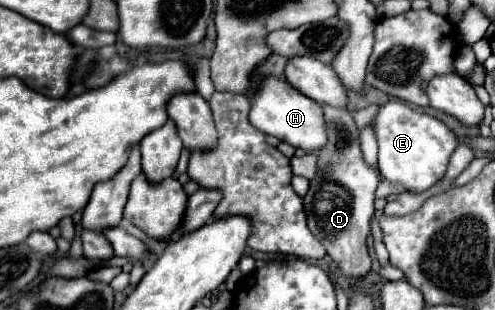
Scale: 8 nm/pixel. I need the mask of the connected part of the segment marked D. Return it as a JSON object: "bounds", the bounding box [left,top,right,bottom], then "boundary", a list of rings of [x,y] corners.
{"bounds":[305,105,381,281],"boundary":[[[323,105],[327,143],[317,155],[317,175],[309,181],[309,191],[305,199],[305,213],[311,233],[323,243],[327,255],[339,265],[341,273],[357,281],[365,277],[371,267],[371,257],[367,253],[369,219],[375,213],[375,191],[381,175],[375,167],[367,165],[359,147],[359,129],[353,119],[353,111],[347,107]]]}

